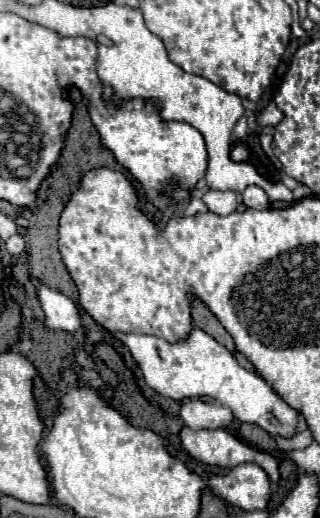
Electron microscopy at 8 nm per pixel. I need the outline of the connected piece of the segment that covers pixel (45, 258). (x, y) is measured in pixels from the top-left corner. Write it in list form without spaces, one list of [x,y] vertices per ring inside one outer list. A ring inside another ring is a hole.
[[[70,88],[70,98],[72,98],[72,104],[74,104],[72,126],[66,134],[64,148],[60,152],[58,164],[52,168],[52,172],[42,180],[42,184],[38,188],[36,208],[32,210],[34,218],[30,220],[30,228],[28,228],[26,254],[28,254],[28,266],[30,266],[32,276],[36,276],[42,284],[46,284],[54,290],[60,290],[62,294],[66,294],[68,298],[78,302],[78,288],[76,288],[74,280],[68,276],[68,270],[66,270],[66,266],[60,258],[60,252],[58,252],[58,220],[60,220],[60,214],[62,214],[62,210],[68,202],[68,196],[78,190],[80,178],[92,168],[100,168],[100,166],[114,168],[116,160],[114,160],[112,152],[102,146],[100,134],[94,128],[92,120],[88,118],[88,108],[84,104],[82,94],[78,92],[78,88]]]

